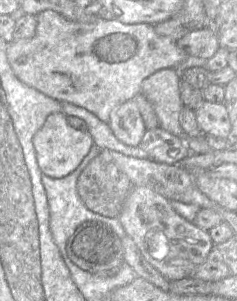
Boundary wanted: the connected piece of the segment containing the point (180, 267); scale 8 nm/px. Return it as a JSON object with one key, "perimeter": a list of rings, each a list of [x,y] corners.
{"perimeter":[[[132,187],[118,219],[146,261],[169,281],[191,277],[215,246],[207,231],[188,222],[173,210],[168,199],[147,187]]]}

